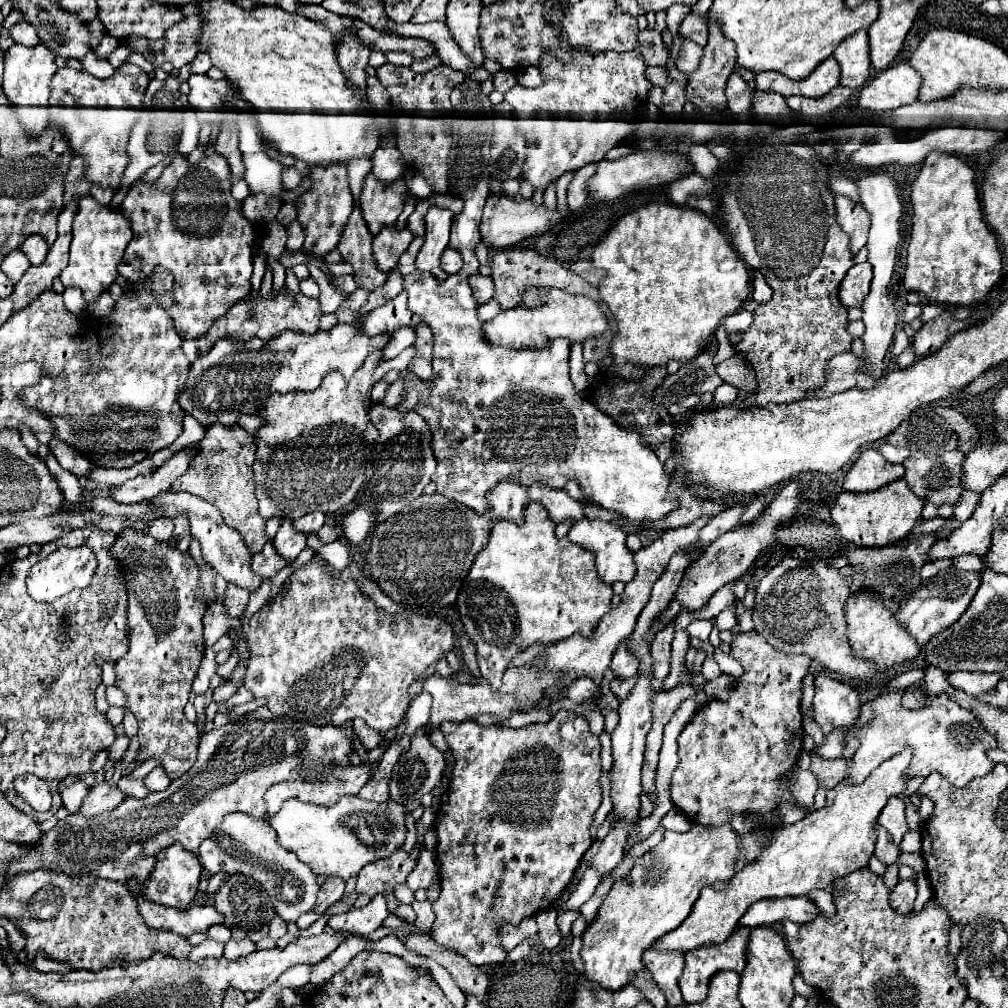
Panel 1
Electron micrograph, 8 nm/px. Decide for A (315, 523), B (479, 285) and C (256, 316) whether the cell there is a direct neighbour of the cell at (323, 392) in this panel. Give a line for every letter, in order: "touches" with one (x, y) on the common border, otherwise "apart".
A: touches (308, 512)
B: apart
C: apart

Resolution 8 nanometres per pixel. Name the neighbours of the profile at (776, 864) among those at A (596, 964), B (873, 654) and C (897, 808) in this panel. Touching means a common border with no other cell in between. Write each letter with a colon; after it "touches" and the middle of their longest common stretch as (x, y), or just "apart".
A: touches (685, 917)
B: apart
C: touches (885, 805)

